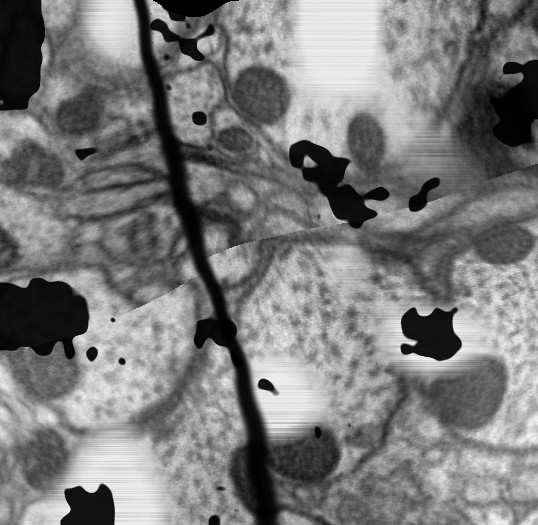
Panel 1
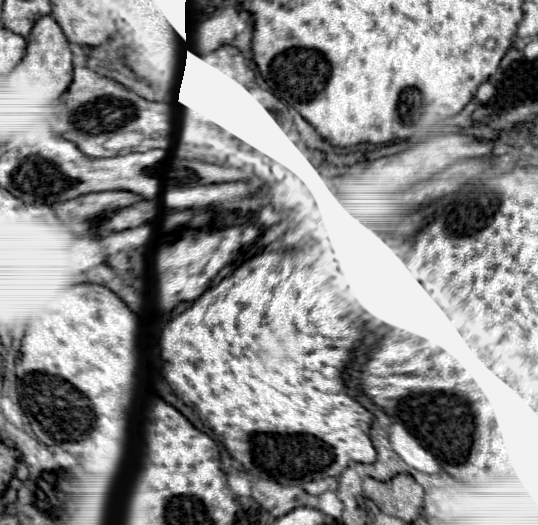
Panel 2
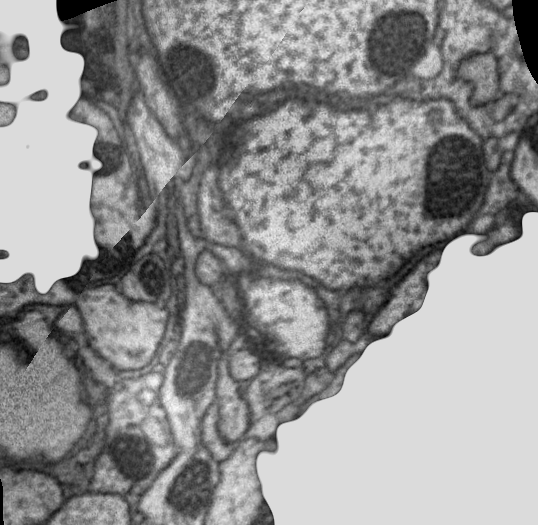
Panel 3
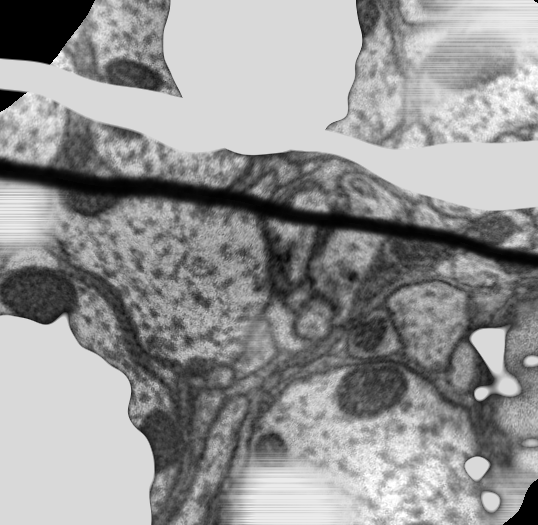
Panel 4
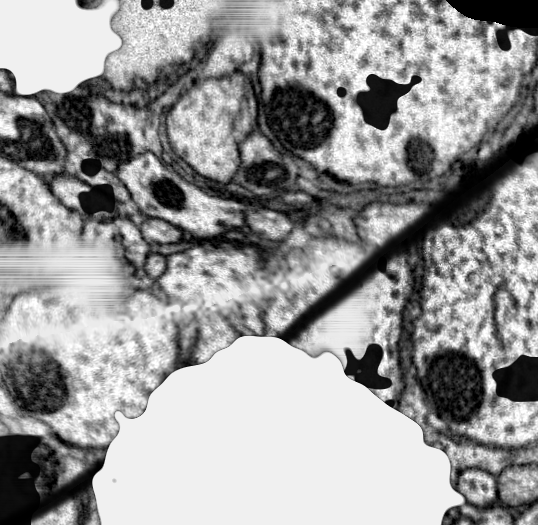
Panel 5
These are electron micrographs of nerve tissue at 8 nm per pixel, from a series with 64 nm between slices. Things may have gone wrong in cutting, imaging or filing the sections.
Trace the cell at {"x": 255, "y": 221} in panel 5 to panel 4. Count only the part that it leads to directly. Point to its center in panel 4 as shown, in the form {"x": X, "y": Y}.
{"x": 313, "y": 321}

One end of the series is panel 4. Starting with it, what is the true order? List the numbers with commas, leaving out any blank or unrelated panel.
4, 2, 3, 1, 5

